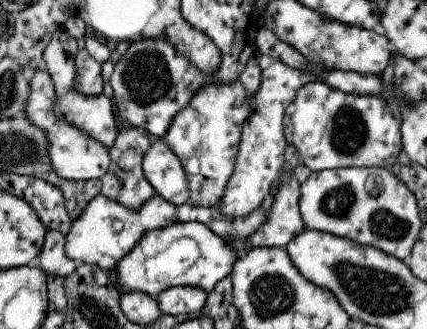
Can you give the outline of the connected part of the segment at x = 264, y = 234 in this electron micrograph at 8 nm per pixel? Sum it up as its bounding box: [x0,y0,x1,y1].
[217,60,317,259]

